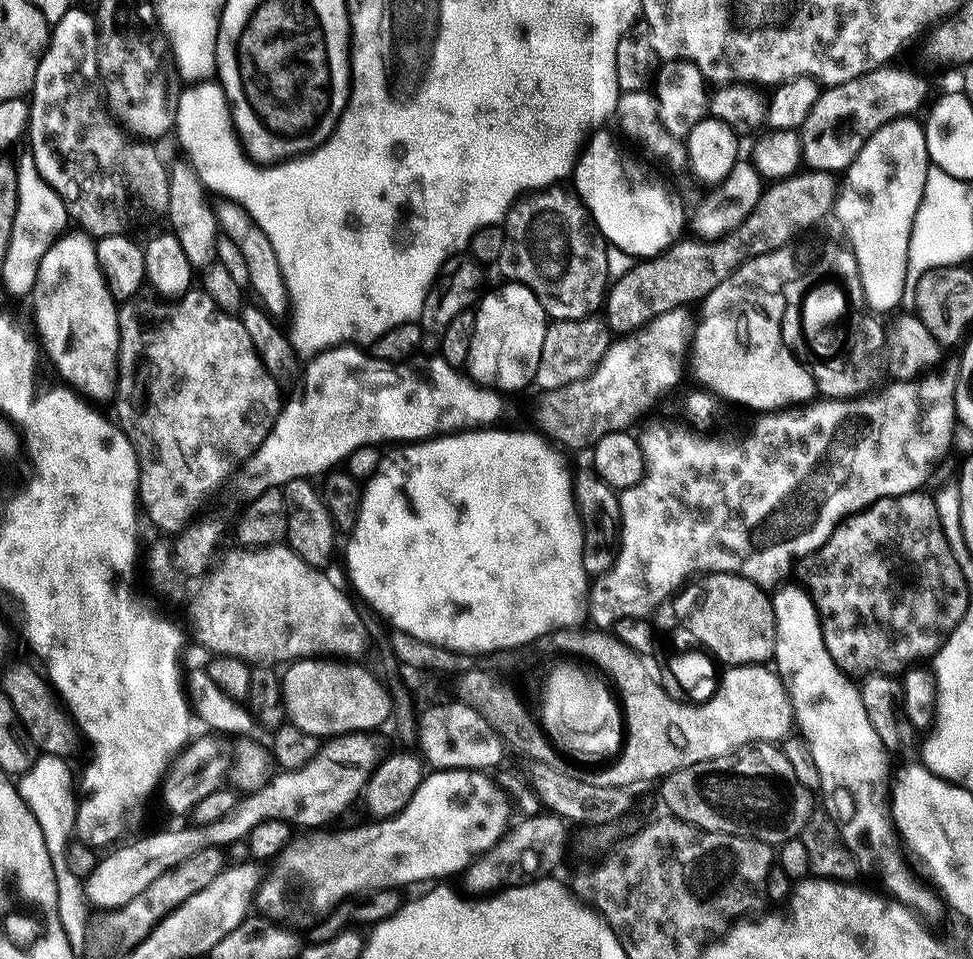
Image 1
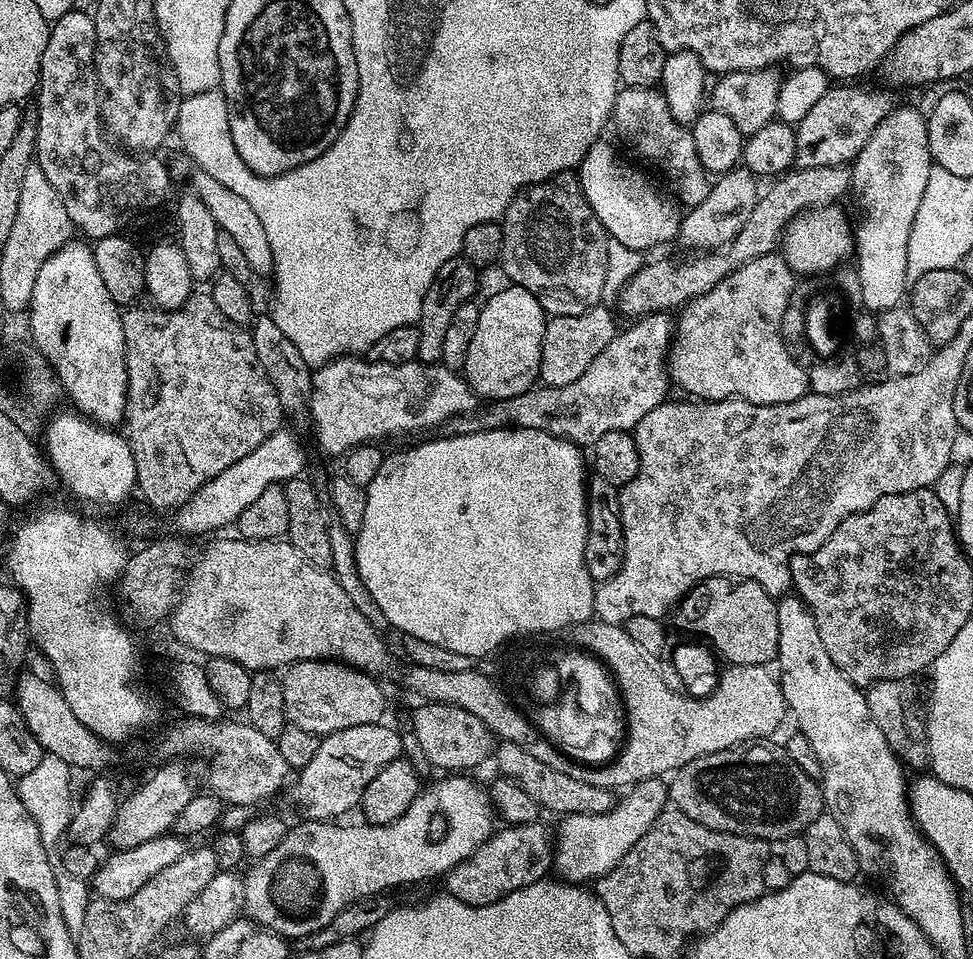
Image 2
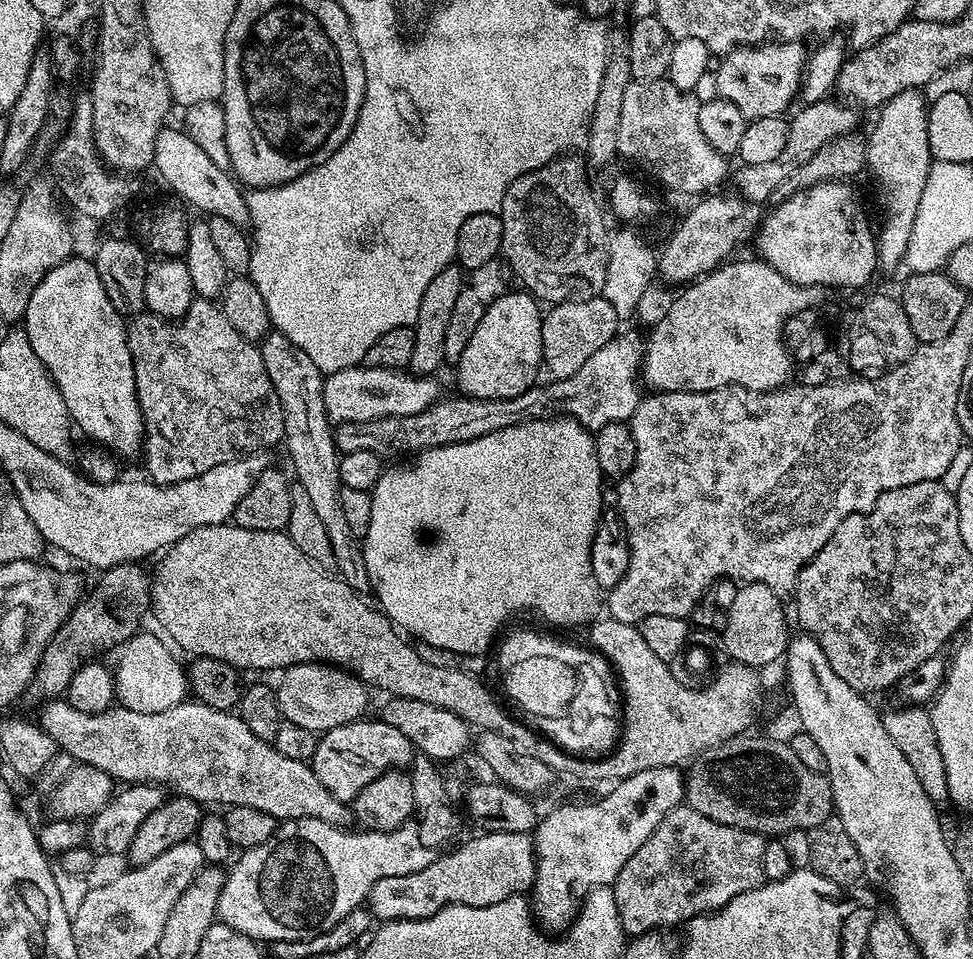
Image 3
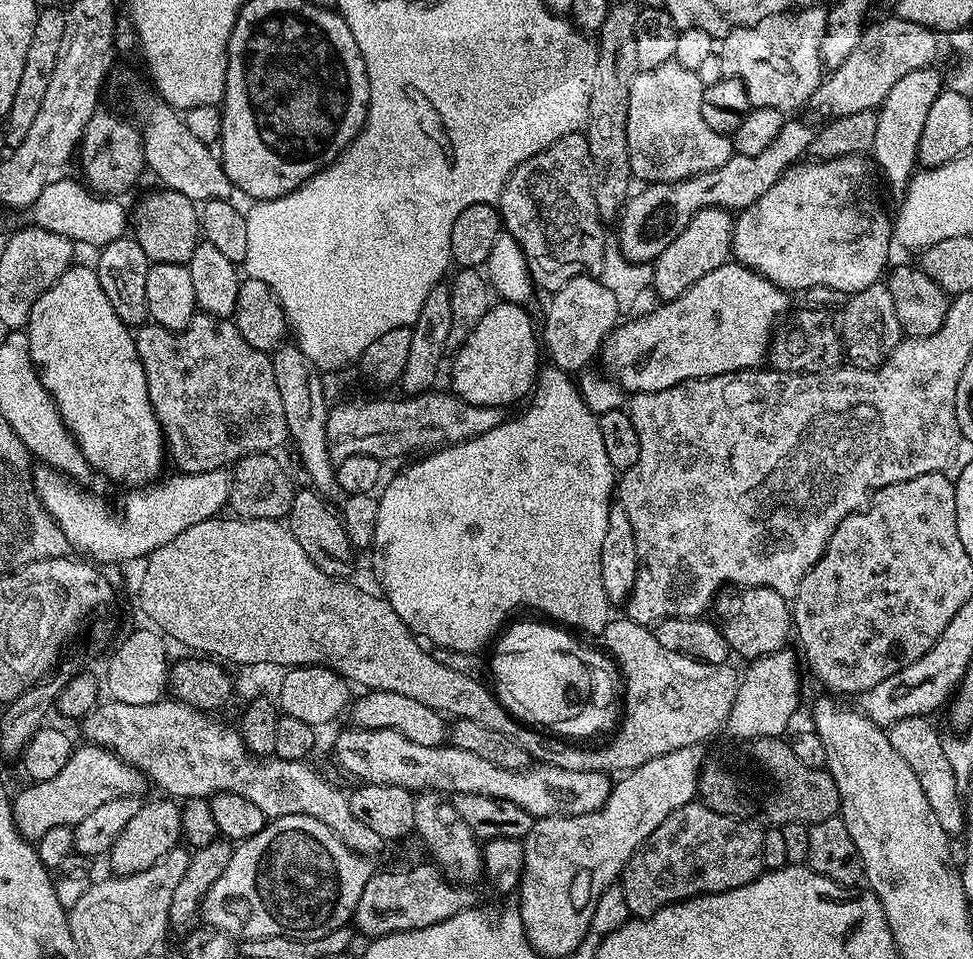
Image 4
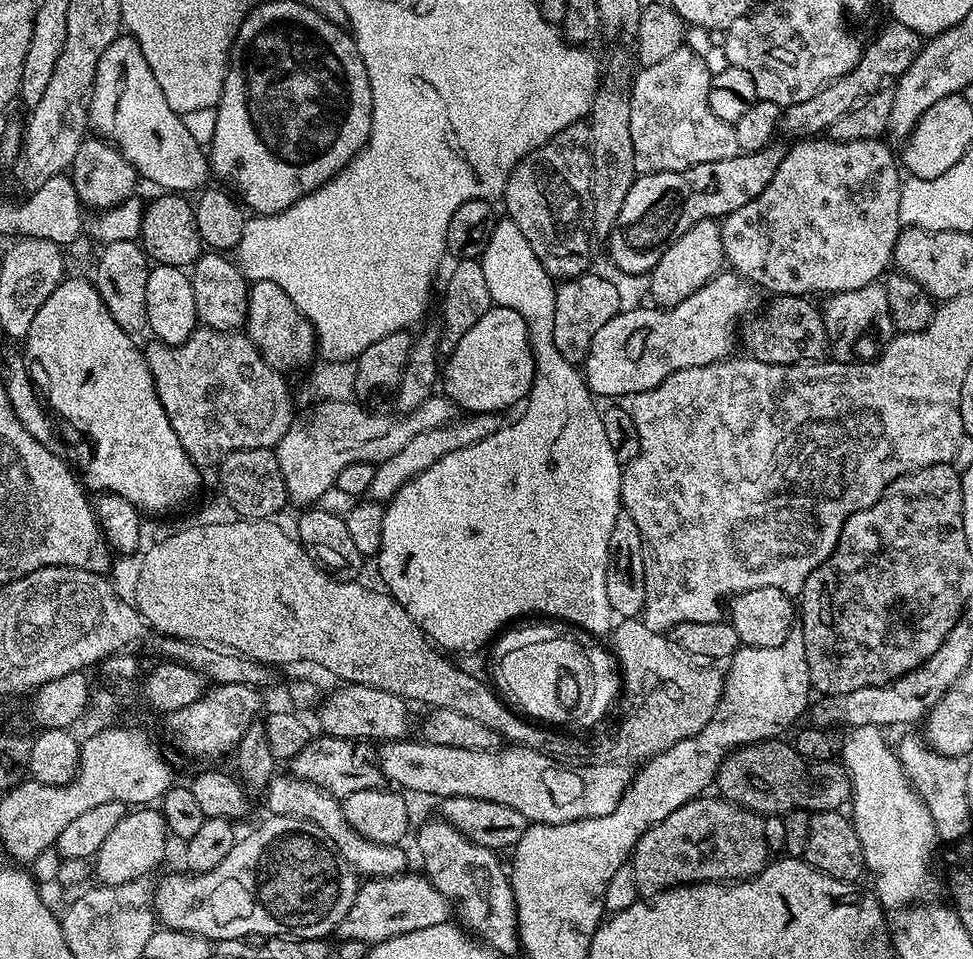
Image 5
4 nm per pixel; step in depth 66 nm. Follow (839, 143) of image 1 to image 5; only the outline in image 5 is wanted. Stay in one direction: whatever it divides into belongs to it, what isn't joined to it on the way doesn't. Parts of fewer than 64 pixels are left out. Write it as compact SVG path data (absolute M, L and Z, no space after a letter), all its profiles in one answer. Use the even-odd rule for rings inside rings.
M773 142L757 152L741 152L734 158L722 158L718 162L702 162L698 166L686 169L685 172L645 172L637 175L630 186L630 194L626 194L626 199L622 202L622 210L618 210L616 225L606 236L608 256L612 259L611 267L625 271L626 274L651 273L658 258L662 258L662 254L666 254L670 245L678 242L678 238L682 238L682 234L686 234L686 230L690 230L694 222L726 217L734 210L739 210L741 206L746 206L746 202L758 198L758 194L766 190L770 178L774 178L774 170L778 170L785 151L785 145Z

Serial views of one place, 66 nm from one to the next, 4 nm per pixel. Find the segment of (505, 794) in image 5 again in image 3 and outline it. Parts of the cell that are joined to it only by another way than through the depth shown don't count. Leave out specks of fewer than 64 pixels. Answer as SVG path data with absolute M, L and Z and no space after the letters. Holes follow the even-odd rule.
M361 718L334 726L334 730L323 733L317 739L316 752L310 761L318 782L322 782L322 786L326 786L334 798L345 802L355 800L363 788L374 782L374 778L393 770L407 769L412 763L414 749L406 734L402 734L402 730L394 730L394 726L382 719L368 719Z

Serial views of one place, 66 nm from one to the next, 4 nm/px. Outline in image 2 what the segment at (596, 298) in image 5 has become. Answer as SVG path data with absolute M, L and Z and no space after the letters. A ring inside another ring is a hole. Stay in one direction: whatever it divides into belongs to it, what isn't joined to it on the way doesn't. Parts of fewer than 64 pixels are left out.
M597 306L586 310L582 314L570 314L569 316L553 316L548 320L548 325L542 338L542 362L540 363L541 385L553 388L554 386L570 386L570 382L578 379L610 346L618 331L618 323L612 317L613 309L608 306Z

